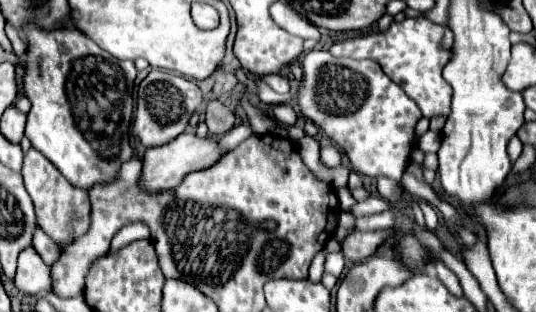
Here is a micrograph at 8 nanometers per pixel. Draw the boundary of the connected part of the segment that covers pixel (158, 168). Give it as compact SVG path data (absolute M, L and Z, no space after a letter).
M184 133L178 135L172 143L162 145L162 147L152 147L144 153L144 161L142 161L142 175L138 179L138 185L146 191L146 193L162 193L168 189L176 189L182 179L192 173L192 171L200 171L202 167L208 167L212 163L216 163L216 159L220 159L224 151L218 149L216 139L198 139L196 135Z

